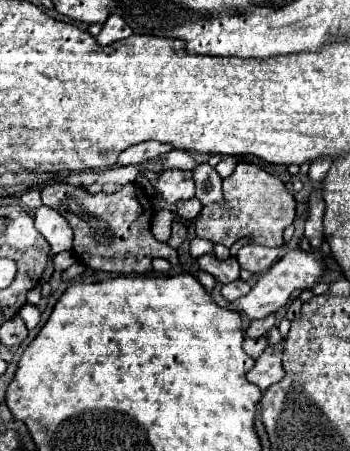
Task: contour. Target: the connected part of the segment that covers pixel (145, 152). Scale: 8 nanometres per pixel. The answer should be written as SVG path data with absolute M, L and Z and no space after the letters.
M157 140L139 142L139 144L127 148L125 152L121 152L117 164L119 164L119 166L145 164L145 162L149 162L149 160L159 160L159 158L167 156L171 150L173 150L171 144L161 144L161 142L157 142Z

